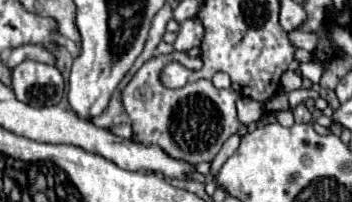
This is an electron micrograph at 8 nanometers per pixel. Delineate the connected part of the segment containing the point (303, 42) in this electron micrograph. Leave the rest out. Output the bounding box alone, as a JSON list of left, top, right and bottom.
[289,28,317,52]

